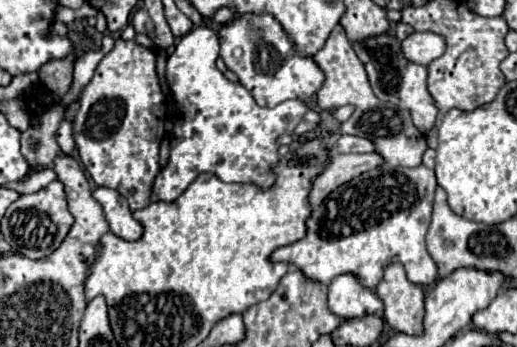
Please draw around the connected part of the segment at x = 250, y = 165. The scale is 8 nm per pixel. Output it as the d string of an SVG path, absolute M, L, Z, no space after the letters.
M194 27L190 33L186 33L178 45L176 51L168 59L166 67L166 79L170 85L170 91L176 101L176 109L182 115L182 135L172 137L170 141L170 161L168 165L158 173L154 181L154 193L152 201L174 201L178 195L186 191L186 187L200 175L200 173L212 173L218 179L226 183L254 183L262 189L268 189L274 185L274 173L272 167L278 165L278 137L288 133L292 135L296 125L302 121L304 113L310 111L310 107L304 101L292 99L276 105L274 109L258 107L252 95L240 85L228 81L216 67L216 57L220 53L218 45L218 33L208 27Z

